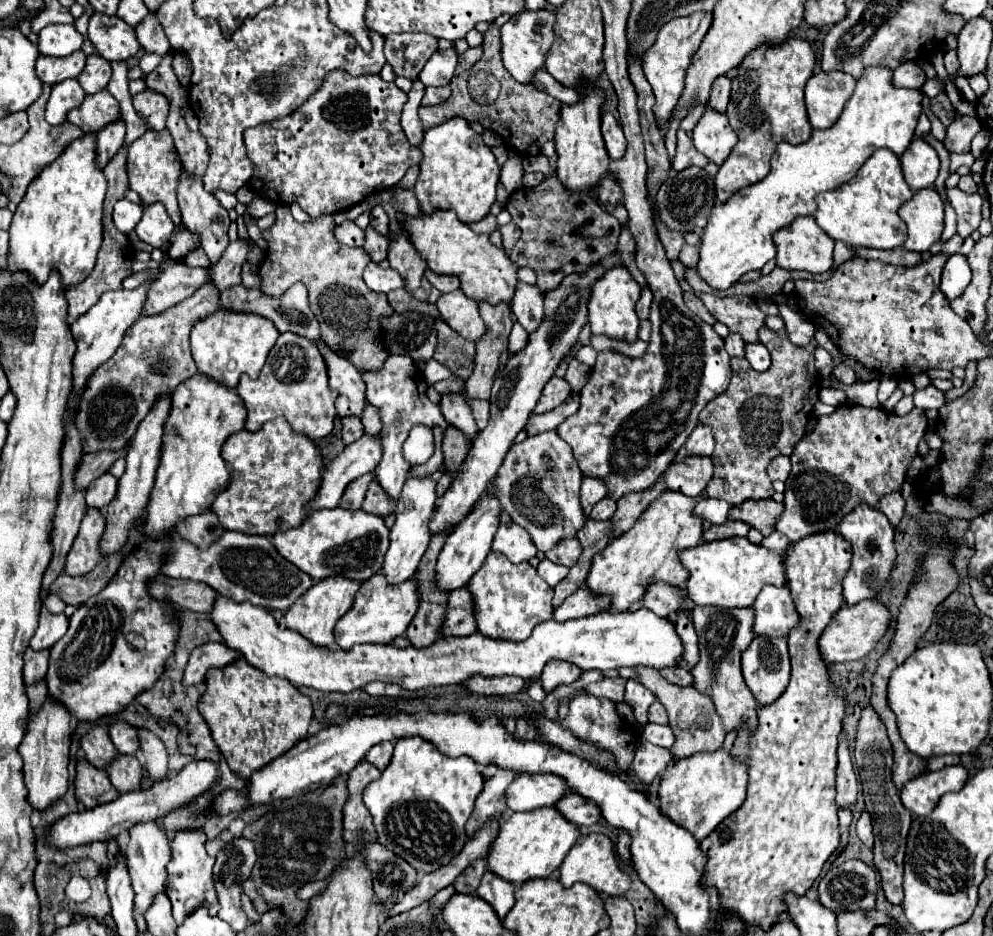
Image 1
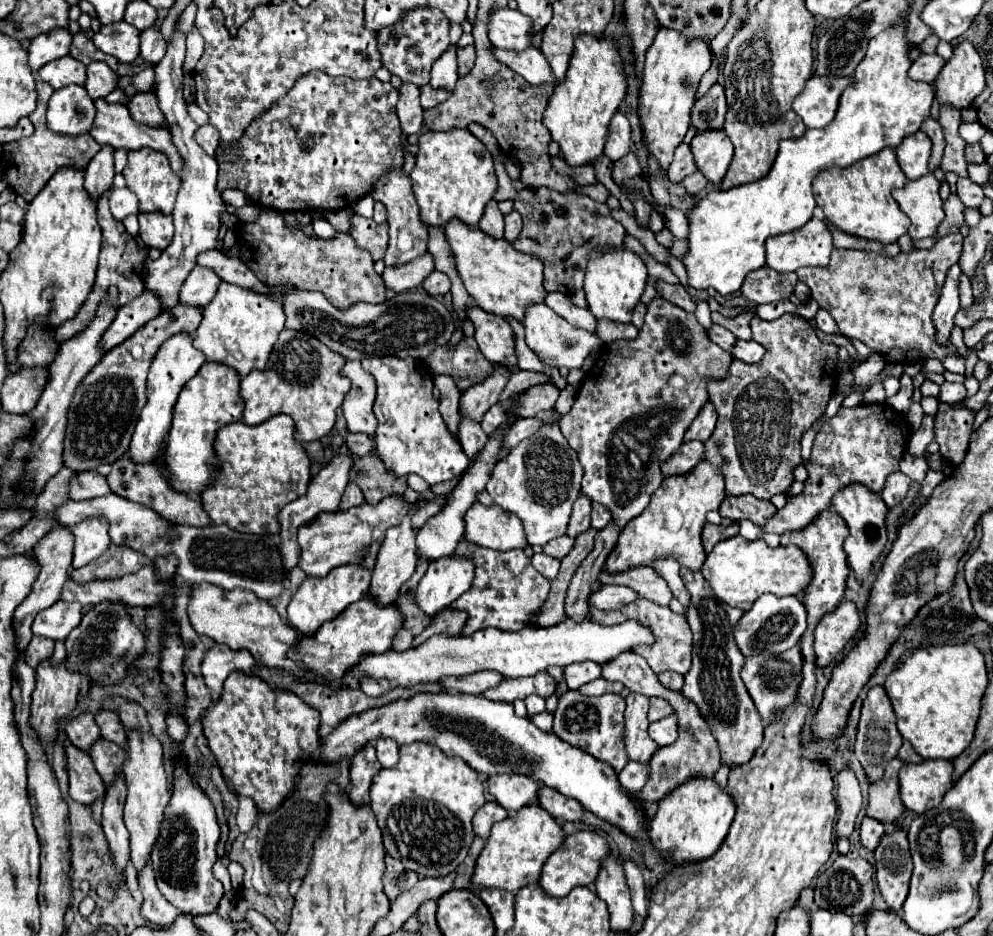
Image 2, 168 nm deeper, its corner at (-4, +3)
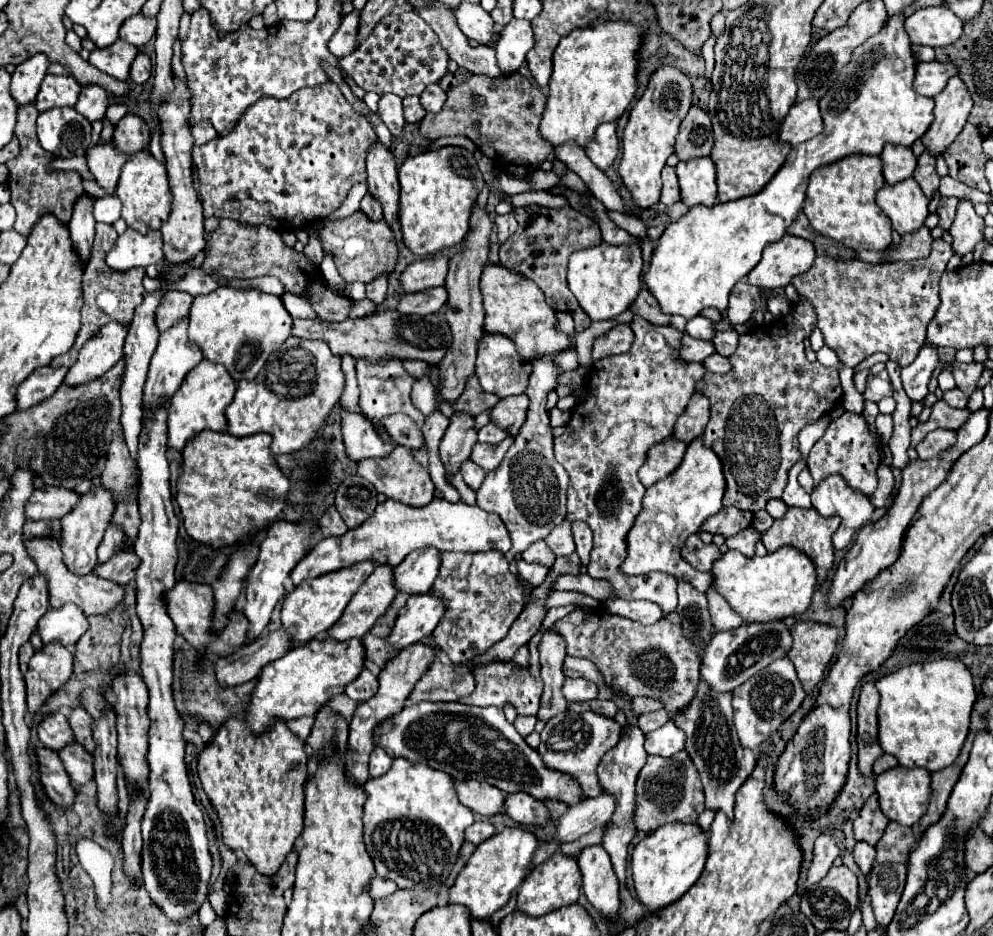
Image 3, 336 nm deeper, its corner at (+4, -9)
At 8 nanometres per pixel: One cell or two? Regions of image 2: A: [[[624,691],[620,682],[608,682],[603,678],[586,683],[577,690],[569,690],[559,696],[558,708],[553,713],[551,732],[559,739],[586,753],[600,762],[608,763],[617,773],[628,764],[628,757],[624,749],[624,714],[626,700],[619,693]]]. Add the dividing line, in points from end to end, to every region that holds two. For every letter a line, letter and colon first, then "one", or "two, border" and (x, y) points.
A: two, border (577, 689), (584, 695), (599, 695), (608, 691), (618, 694)

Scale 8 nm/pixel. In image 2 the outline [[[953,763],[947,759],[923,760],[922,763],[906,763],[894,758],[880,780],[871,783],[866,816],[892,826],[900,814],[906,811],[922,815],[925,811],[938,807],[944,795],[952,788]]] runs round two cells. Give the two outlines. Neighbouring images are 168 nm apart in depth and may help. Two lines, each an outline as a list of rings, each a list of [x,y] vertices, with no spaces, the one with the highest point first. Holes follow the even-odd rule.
[[[894,758],[880,780],[871,783],[869,788],[869,801],[866,807],[866,816],[880,821],[880,823],[892,826],[900,814],[906,812],[904,804],[901,803],[898,773],[904,760]]]
[[[947,759],[904,763],[898,773],[901,803],[905,810],[922,815],[938,807],[952,788],[953,763]]]

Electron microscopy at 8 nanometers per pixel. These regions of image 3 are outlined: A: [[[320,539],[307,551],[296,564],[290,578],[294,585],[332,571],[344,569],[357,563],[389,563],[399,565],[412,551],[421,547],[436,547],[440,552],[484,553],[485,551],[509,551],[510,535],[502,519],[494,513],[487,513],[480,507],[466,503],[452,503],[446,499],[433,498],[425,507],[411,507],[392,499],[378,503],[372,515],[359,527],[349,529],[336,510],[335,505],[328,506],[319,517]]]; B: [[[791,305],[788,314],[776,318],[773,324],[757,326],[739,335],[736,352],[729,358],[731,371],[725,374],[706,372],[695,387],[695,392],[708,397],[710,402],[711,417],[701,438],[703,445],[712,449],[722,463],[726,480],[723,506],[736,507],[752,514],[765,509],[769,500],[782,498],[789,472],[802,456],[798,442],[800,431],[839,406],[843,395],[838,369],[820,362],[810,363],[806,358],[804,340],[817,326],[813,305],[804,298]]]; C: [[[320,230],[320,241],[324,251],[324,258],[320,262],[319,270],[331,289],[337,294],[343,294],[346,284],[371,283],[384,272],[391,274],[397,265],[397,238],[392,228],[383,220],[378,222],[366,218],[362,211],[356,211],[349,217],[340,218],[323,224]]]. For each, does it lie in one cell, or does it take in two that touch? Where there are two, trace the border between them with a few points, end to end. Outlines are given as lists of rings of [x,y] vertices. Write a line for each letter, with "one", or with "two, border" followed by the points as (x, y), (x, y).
A: two, border (348, 530), (342, 534), (320, 537)
B: one
C: two, border (325, 253), (328, 252), (332, 256), (337, 273), (346, 283)

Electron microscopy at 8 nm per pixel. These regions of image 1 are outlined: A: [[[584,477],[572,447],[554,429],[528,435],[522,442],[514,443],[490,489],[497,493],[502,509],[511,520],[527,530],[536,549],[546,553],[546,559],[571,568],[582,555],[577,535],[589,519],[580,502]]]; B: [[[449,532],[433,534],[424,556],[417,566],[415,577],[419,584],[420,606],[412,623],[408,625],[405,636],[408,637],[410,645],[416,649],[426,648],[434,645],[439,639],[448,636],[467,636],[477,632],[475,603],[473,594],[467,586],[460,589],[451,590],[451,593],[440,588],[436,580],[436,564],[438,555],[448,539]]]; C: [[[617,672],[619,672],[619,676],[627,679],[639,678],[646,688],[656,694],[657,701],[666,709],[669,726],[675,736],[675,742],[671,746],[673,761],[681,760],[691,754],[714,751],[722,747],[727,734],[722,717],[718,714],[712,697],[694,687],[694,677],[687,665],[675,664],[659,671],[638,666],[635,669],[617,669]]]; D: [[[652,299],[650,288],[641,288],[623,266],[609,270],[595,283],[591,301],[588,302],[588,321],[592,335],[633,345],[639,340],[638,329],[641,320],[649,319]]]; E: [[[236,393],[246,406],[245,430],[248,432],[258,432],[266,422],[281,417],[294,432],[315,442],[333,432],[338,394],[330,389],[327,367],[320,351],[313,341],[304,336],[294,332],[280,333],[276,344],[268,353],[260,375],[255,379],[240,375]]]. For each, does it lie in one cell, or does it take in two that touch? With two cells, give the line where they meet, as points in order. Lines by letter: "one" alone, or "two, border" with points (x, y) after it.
A: two, border (577, 537), (569, 537), (558, 541), (548, 551), (544, 552)
B: two, border (450, 593), (447, 598), (447, 609), (443, 621), (443, 636)
C: two, border (659, 671), (662, 677), (672, 683), (685, 686), (692, 685)
D: two, border (641, 288), (634, 307), (635, 314), (640, 320)
E: one

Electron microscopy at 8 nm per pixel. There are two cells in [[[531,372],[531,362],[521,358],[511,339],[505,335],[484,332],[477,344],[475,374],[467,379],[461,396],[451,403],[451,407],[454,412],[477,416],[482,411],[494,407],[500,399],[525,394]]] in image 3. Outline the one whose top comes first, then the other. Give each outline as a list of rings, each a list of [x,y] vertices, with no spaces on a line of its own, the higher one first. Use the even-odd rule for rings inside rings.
[[[482,334],[477,344],[475,375],[484,391],[496,395],[499,399],[523,395],[529,385],[531,372],[531,362],[521,358],[511,339],[501,334]]]
[[[473,374],[467,379],[461,396],[451,403],[451,407],[454,412],[466,412],[477,416],[482,411],[494,407],[498,401],[500,399],[496,395],[482,389],[477,376]]]

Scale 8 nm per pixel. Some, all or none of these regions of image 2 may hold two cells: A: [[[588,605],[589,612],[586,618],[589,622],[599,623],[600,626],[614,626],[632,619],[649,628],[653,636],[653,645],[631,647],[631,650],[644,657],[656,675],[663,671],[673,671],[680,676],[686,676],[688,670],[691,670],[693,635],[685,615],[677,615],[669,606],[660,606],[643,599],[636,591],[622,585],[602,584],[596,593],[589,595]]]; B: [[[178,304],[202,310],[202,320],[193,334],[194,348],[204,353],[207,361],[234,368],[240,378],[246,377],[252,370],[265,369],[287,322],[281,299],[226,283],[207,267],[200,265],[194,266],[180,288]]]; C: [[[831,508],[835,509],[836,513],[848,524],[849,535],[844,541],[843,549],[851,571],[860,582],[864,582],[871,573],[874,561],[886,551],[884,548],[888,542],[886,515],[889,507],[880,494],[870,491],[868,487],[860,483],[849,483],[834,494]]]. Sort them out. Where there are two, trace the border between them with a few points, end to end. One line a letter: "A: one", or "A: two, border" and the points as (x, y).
A: two, border (639, 598), (612, 610), (589, 606)
B: two, border (221, 280), (213, 297), (202, 310)
C: one

